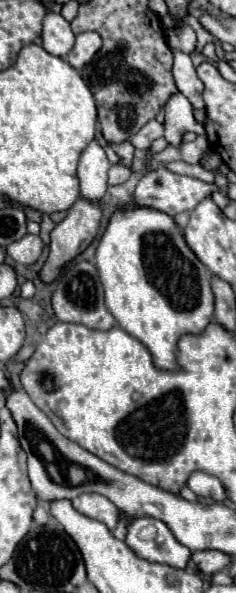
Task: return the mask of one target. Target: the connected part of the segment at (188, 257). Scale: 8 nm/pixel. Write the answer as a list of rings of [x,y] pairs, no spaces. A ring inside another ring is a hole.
[[[132,209],[116,211],[100,239],[96,249],[94,265],[98,269],[104,293],[106,307],[118,321],[118,325],[150,351],[154,365],[164,371],[180,371],[176,361],[178,341],[184,335],[200,335],[214,317],[214,295],[210,289],[212,273],[198,261],[198,257],[188,249],[180,227],[170,215],[164,215],[154,209]]]

